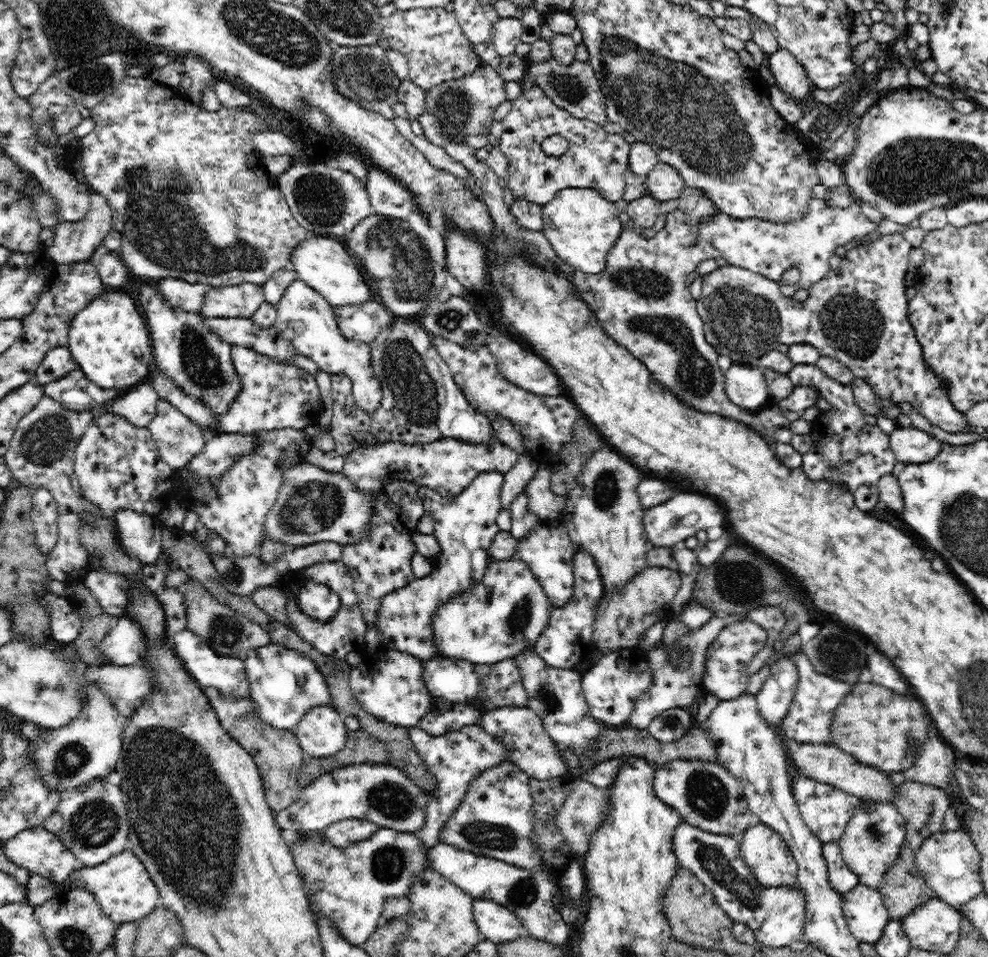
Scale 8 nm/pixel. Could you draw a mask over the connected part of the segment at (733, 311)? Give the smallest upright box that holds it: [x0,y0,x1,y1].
[697,218,969,434]

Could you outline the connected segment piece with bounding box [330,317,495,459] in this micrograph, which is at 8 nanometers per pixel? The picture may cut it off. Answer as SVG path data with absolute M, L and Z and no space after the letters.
M416 318L396 320L381 330L370 345L372 368L383 390L376 412L362 412L360 416L354 416L354 408L358 408L358 405L353 397L352 381L345 374L331 375L334 412L330 430L338 455L345 459L358 448L384 442L426 445L452 438L480 445L495 438L488 418L478 413L464 396L449 366L440 358L434 345L434 336L424 331Z

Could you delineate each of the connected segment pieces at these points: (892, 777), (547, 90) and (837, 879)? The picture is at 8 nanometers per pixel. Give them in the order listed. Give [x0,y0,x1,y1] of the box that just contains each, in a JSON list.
[[888,733,956,790],[518,57,606,125],[822,842,859,894]]

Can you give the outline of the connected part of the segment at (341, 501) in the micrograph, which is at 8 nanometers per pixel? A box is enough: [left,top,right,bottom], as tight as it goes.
[263,461,375,548]

